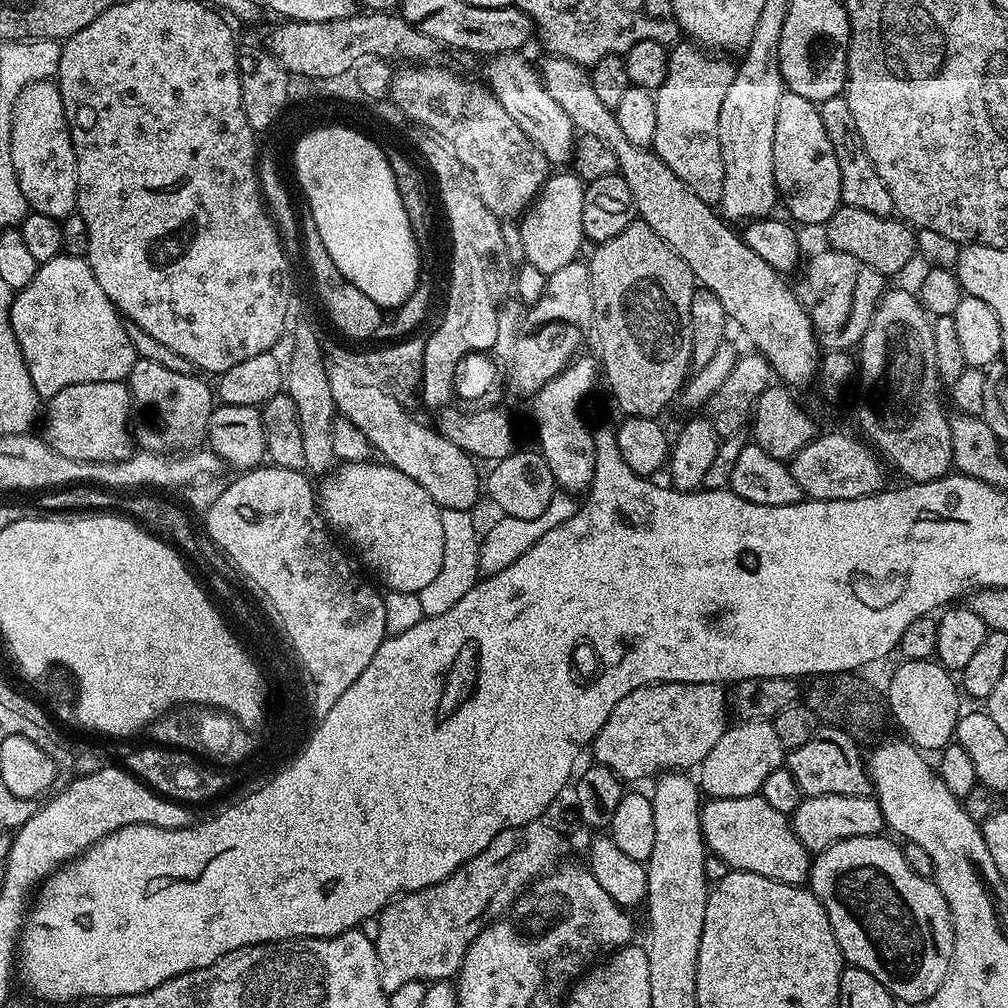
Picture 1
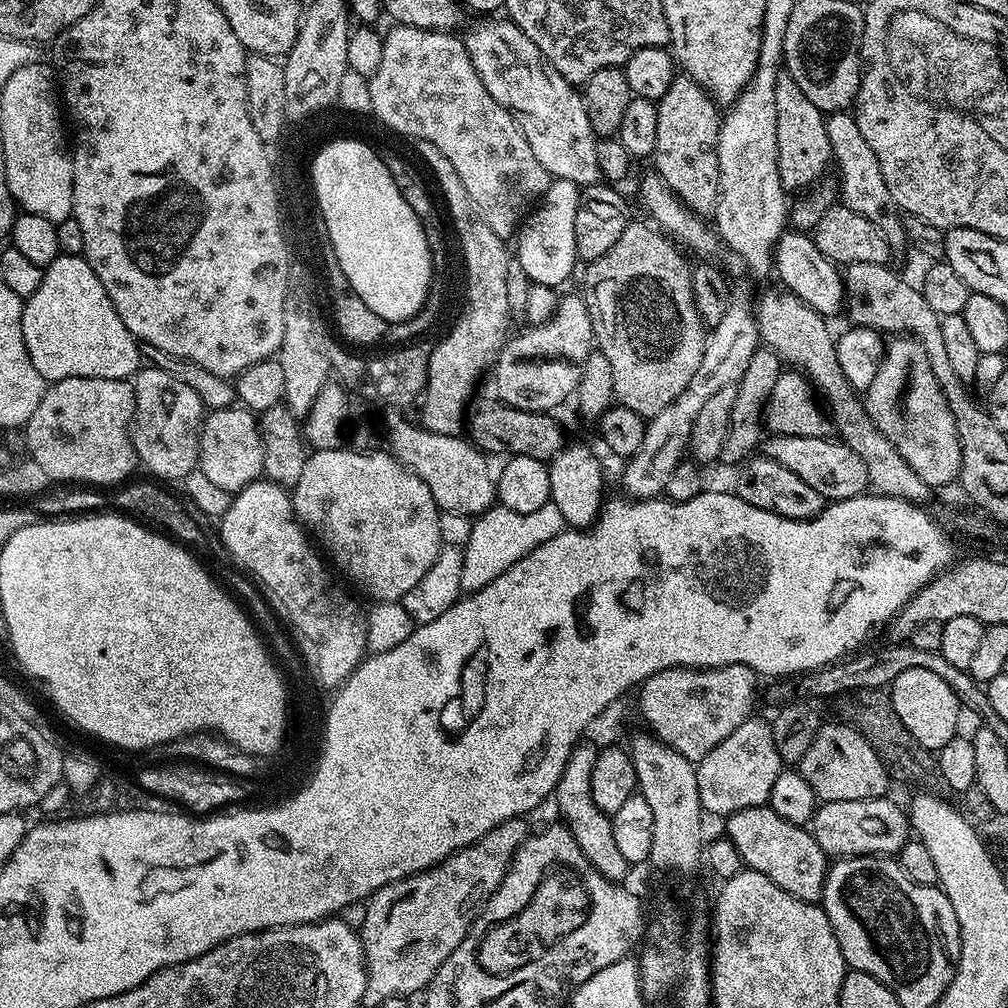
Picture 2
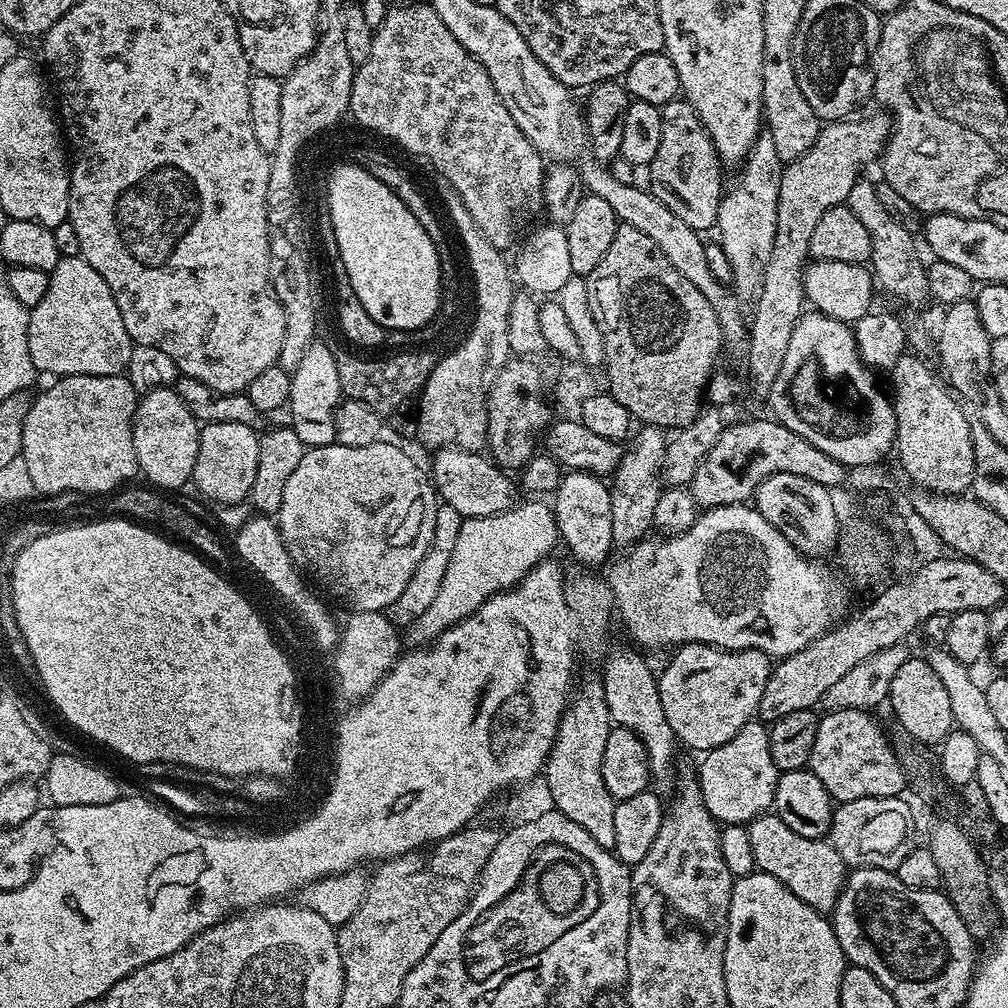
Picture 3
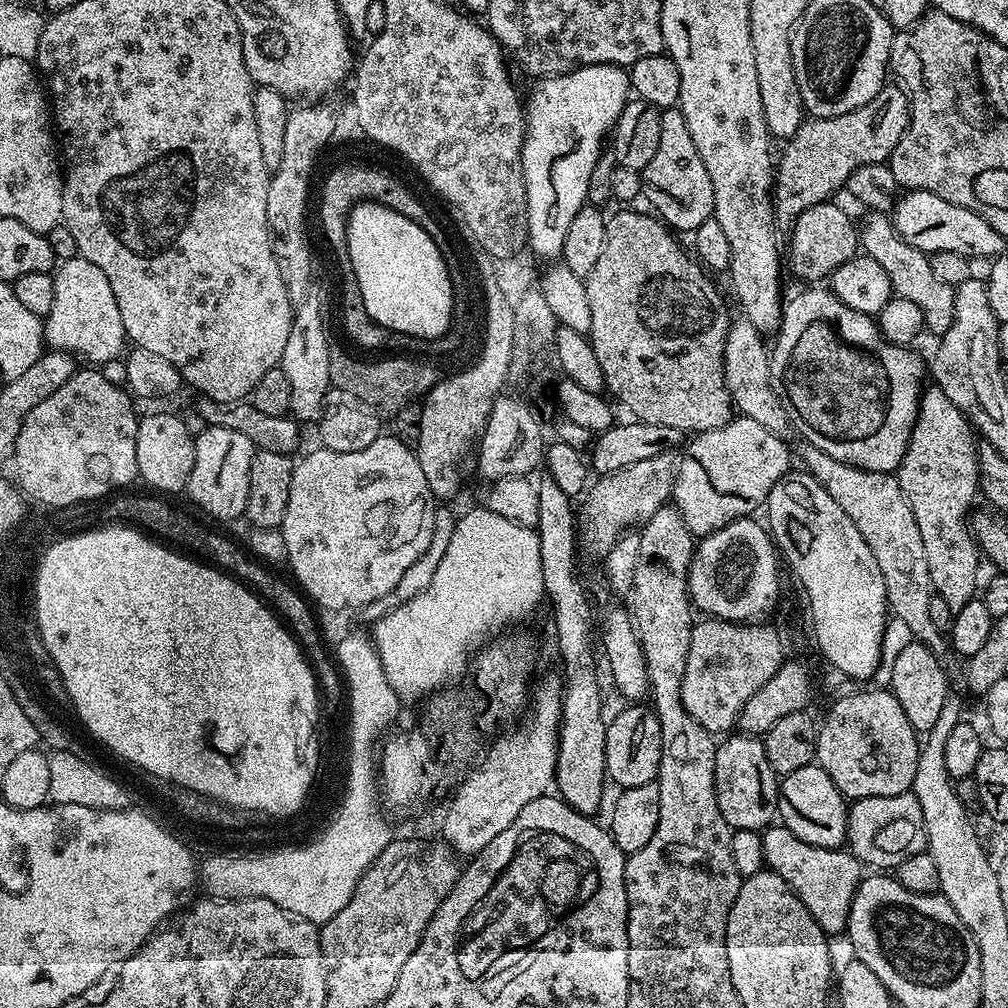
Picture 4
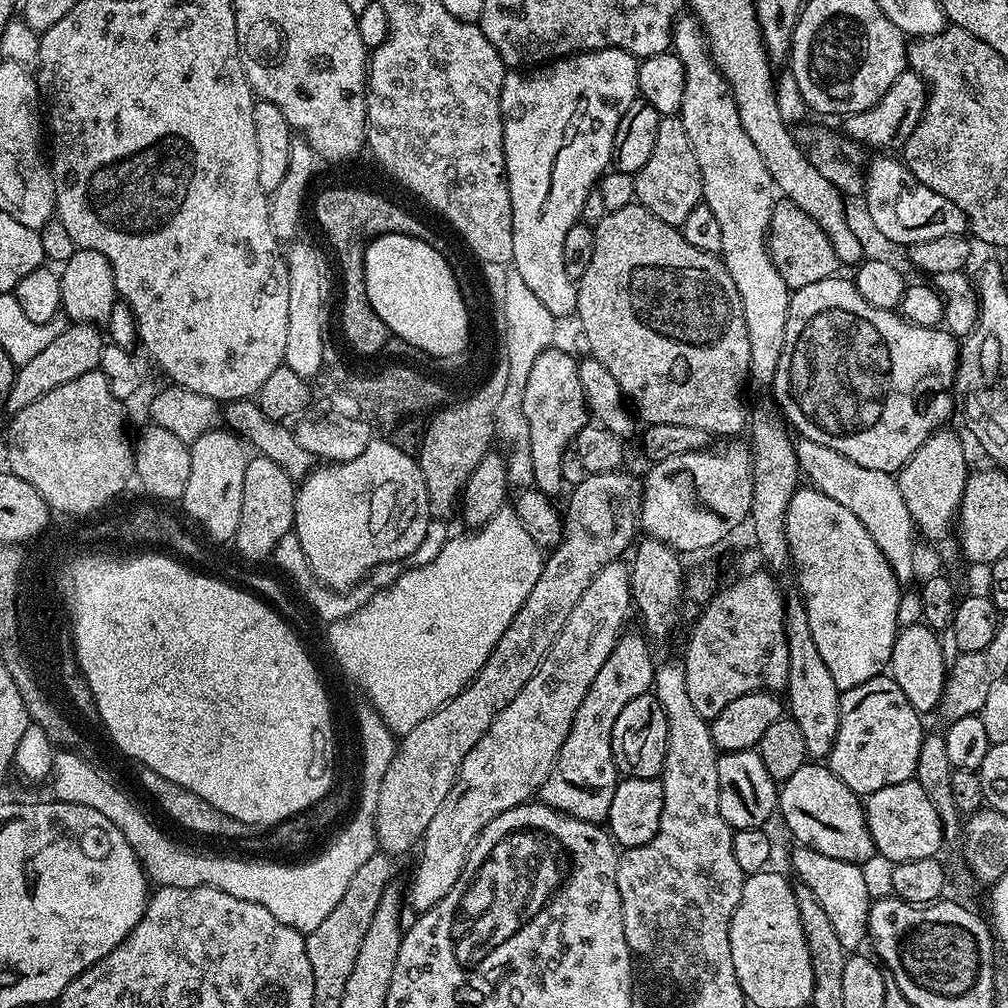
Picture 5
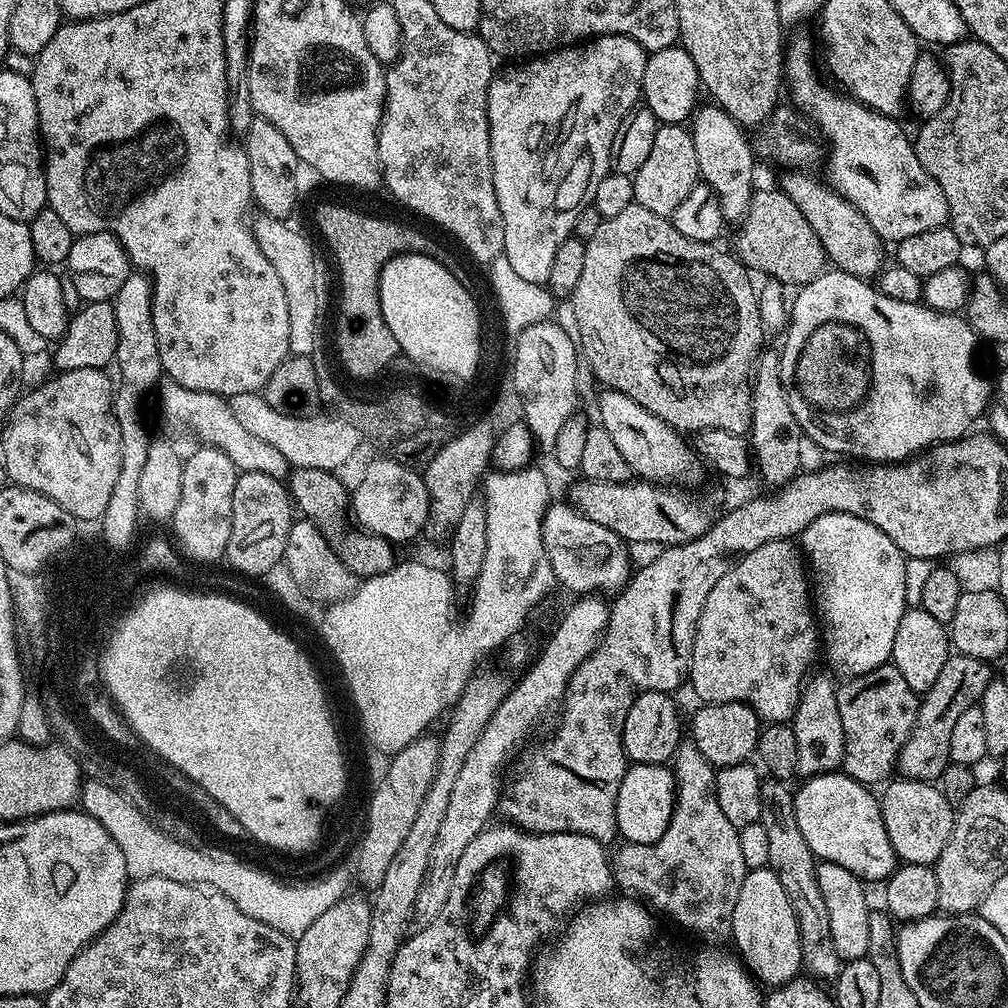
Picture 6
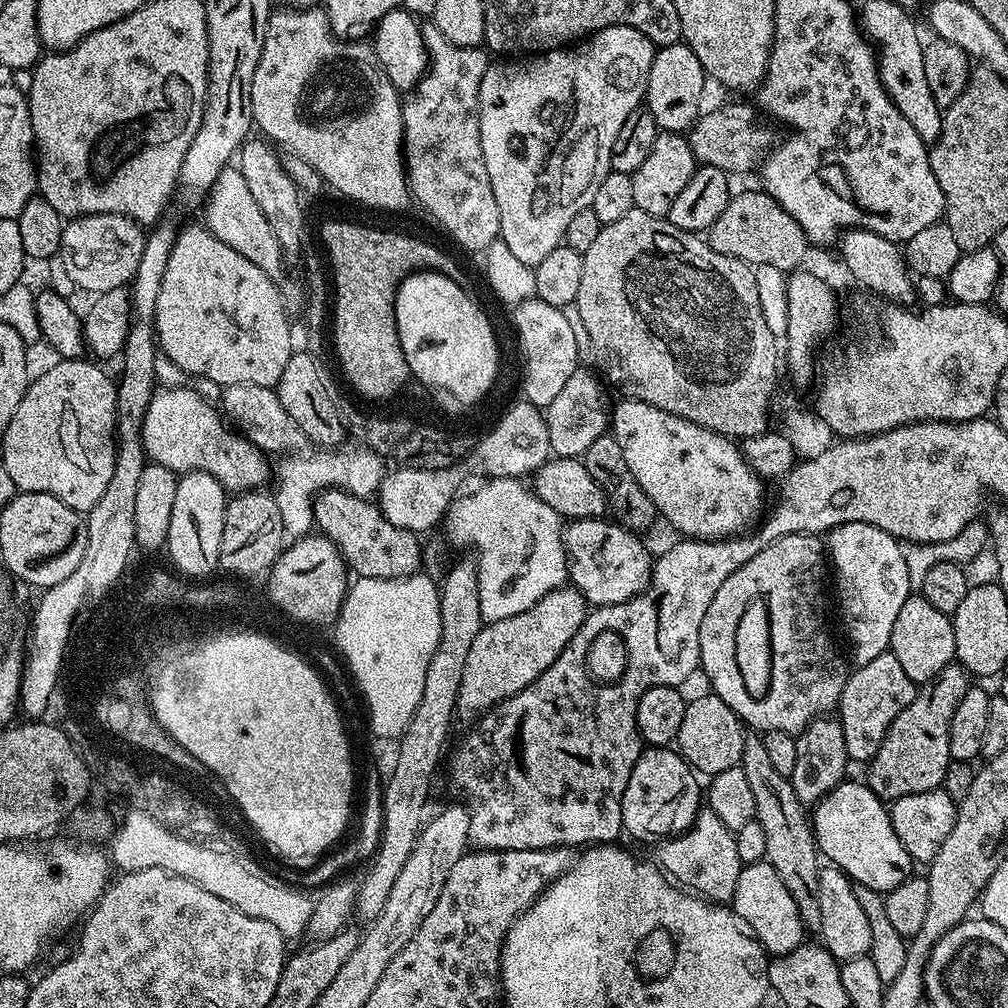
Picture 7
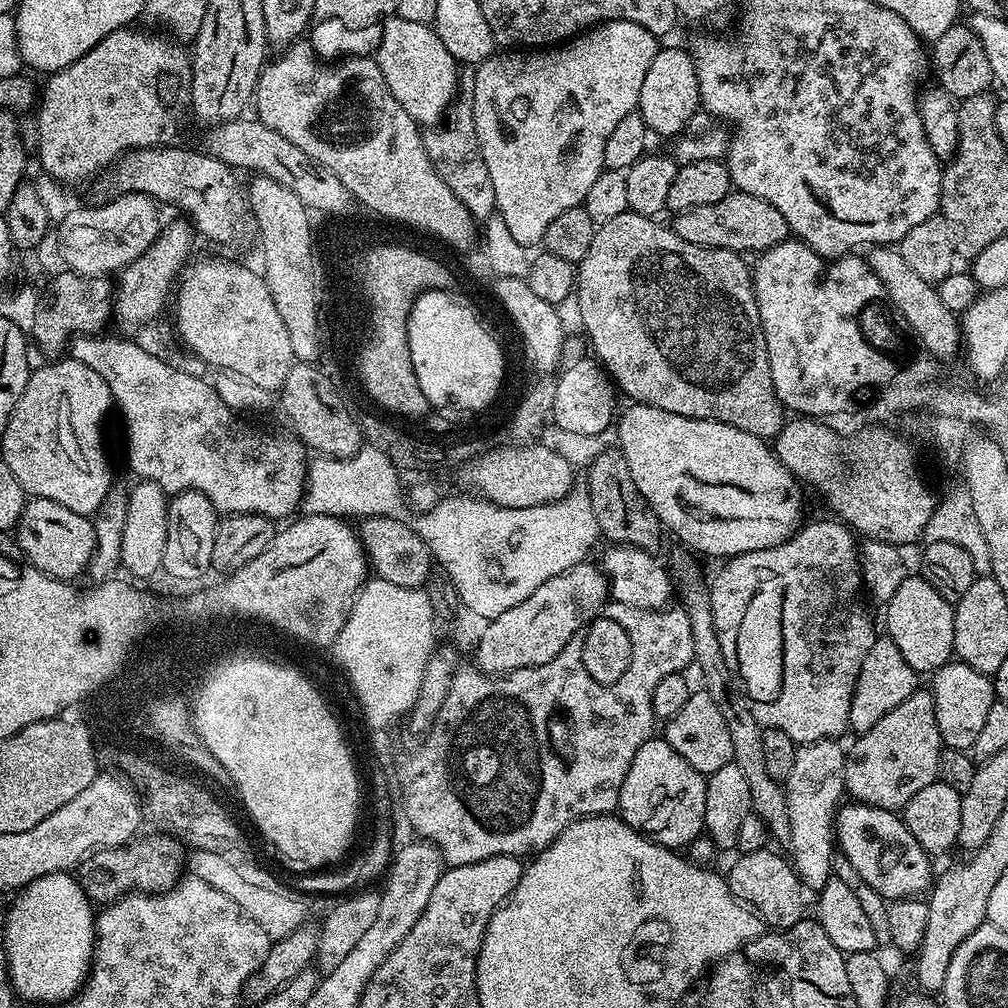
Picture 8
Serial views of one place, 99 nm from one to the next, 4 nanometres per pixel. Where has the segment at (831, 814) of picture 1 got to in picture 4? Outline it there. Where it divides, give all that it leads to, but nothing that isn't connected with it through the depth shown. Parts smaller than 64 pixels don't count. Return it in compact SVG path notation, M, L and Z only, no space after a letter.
M911 791L893 796L875 796L851 801L848 809L848 839L847 847L852 855L860 859L861 865L872 870L895 870L899 864L906 862L910 854L918 854L928 847L926 838L926 822L922 818L922 806L918 806L918 798Z

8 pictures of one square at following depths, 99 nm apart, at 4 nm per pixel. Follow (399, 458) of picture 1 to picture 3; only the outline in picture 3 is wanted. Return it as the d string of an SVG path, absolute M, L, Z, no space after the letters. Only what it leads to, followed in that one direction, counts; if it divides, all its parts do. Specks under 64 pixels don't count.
M441 448L439 451L435 453L436 456L432 460L432 472L430 468L430 479L438 493L439 499L443 501L445 504L449 504L450 506L454 507L455 510L458 510L459 514L463 518L467 518L470 516L496 516L500 512L506 512L509 508L513 507L517 503L516 500L516 488L518 490L517 481L511 480L509 473L505 471L505 469L501 468L497 463L493 462L487 455L478 453L478 452L464 452L460 448Z

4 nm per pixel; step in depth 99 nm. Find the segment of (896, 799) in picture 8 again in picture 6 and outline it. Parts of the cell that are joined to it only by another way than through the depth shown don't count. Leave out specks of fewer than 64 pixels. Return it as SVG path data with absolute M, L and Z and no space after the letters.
M959 654L949 655L946 666L942 666L942 674L938 674L934 686L923 693L920 709L916 715L916 725L912 727L912 737L902 746L898 761L898 772L909 780L939 781L942 770L950 763L950 733L958 718L966 710L977 707L986 690L986 686L994 678L994 668L987 660L970 658Z

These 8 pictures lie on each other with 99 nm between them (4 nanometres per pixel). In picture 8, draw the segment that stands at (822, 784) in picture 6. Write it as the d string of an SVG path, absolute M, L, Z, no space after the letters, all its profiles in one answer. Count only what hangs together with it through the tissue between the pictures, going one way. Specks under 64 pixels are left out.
M859 802L845 803L836 813L834 840L839 851L850 858L850 866L862 874L862 882L874 886L889 902L919 897L933 883L933 861L897 813Z

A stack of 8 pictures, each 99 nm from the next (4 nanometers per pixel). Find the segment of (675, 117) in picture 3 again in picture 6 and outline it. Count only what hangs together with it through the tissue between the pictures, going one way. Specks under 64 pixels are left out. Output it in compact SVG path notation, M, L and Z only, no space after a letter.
M660 124L654 134L654 147L646 162L632 177L634 182L634 201L646 210L659 216L671 218L674 210L682 206L690 190L701 183L698 170L698 154L694 154L694 138L684 124Z

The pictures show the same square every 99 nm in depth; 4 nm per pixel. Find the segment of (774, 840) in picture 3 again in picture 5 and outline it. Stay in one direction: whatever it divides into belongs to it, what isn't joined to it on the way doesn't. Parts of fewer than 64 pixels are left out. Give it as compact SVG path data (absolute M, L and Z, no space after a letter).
M796 846L792 852L792 868L796 871L796 880L814 890L814 898L822 902L826 918L838 934L845 950L856 950L860 943L868 940L868 912L872 909L873 893L868 893L868 880L864 877L864 868L851 864L842 858L830 858L827 854L818 854L818 850Z

